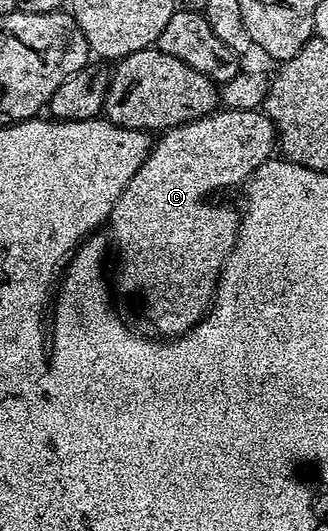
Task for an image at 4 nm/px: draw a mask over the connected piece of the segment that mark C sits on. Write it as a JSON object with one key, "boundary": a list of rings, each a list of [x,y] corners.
{"boundary":[[[219,108],[217,111],[210,113],[207,117],[201,117],[195,121],[189,121],[183,125],[175,125],[174,128],[165,130],[162,137],[153,142],[150,146],[150,154],[144,159],[140,171],[132,175],[128,187],[120,195],[120,199],[114,204],[114,209],[110,212],[108,229],[114,232],[114,241],[118,244],[118,261],[124,268],[130,269],[130,277],[138,281],[138,293],[142,296],[142,305],[146,308],[146,321],[155,329],[153,332],[162,339],[173,339],[182,336],[193,325],[198,324],[207,313],[214,299],[214,292],[218,286],[218,277],[222,274],[222,269],[226,266],[226,260],[231,251],[234,250],[234,244],[238,238],[238,227],[240,224],[240,213],[237,208],[234,209],[217,209],[214,205],[205,205],[202,200],[209,193],[214,193],[217,189],[230,189],[233,185],[241,186],[250,180],[250,176],[260,169],[265,161],[271,160],[272,154],[276,149],[276,134],[274,124],[270,122],[265,112],[254,110],[236,110]]]}

